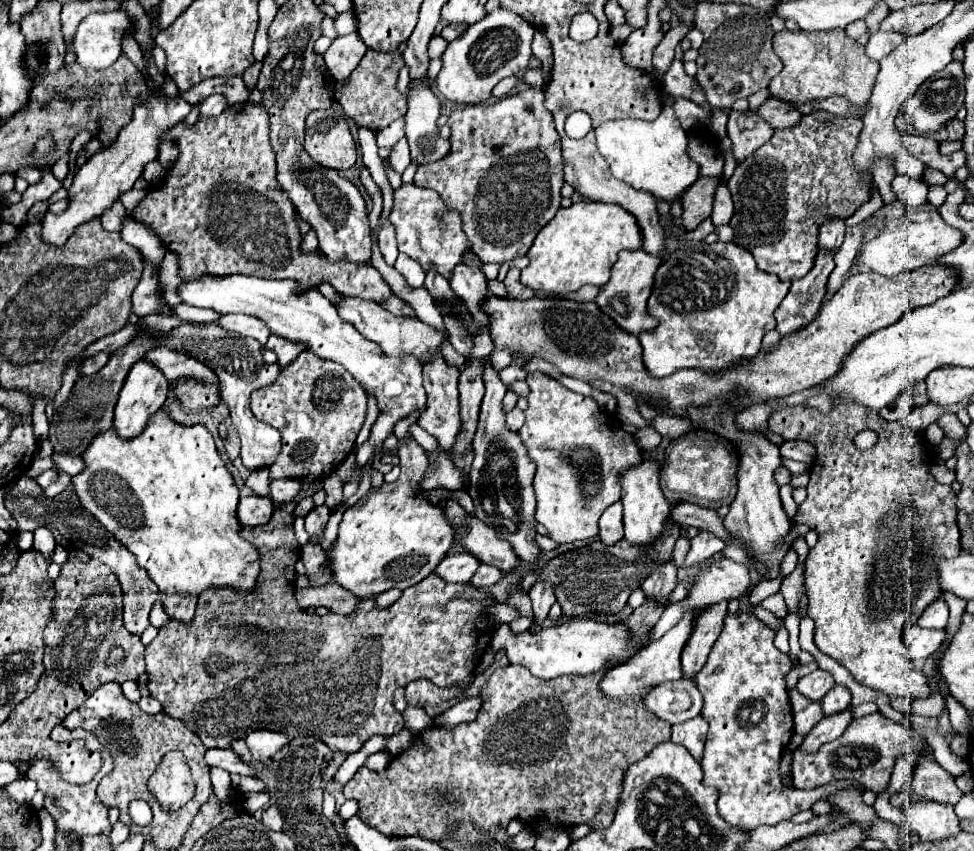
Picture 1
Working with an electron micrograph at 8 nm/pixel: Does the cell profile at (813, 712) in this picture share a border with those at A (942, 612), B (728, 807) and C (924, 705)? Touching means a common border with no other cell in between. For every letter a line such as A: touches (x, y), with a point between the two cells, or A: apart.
A: apart
B: touches (793, 723)
C: apart

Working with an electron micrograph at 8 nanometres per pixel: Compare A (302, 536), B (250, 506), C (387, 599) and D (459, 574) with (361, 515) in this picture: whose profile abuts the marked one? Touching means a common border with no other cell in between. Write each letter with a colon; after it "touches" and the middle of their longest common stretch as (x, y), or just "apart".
A: apart
B: apart
C: touches (388, 590)
D: touches (439, 562)

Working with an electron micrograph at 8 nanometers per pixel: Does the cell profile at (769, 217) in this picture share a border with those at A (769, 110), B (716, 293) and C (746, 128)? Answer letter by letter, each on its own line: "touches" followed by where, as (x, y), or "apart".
A: touches (791, 126)
B: touches (757, 264)
C: touches (758, 148)

